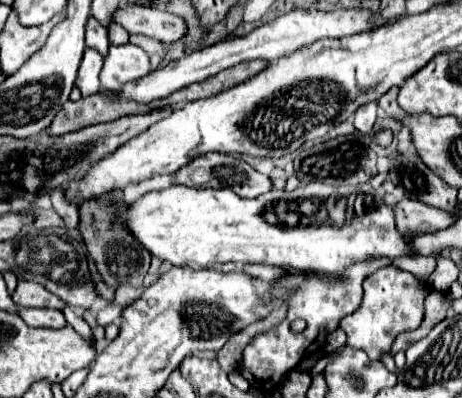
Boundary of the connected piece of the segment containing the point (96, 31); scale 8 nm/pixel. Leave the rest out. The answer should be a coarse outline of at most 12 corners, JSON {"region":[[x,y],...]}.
{"region":[[95,18],[87,22],[87,46],[103,58],[109,48],[107,30]]}

